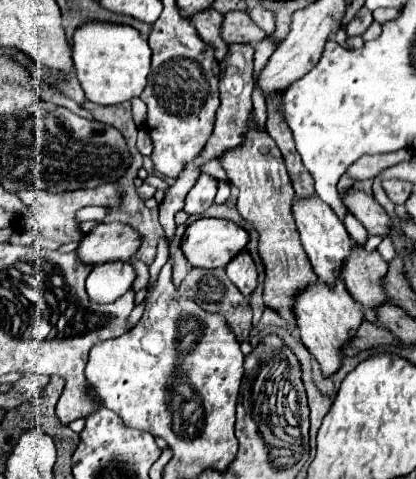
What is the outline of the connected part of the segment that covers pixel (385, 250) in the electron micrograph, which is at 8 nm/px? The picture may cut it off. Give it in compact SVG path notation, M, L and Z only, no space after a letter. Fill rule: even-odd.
M388 237L382 240L381 244L378 246L378 251L387 263L392 261L396 256L392 241Z

